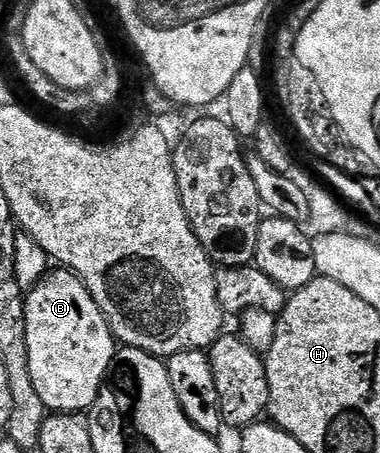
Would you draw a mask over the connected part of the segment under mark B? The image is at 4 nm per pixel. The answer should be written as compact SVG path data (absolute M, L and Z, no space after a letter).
M54 269L42 276L37 284L26 295L26 328L28 329L28 373L32 373L32 385L36 385L36 393L40 396L40 401L44 401L47 412L61 413L64 411L73 411L75 413L89 412L94 406L96 397L102 388L104 377L108 373L108 365L112 365L114 360L114 352L116 350L116 340L114 334L110 331L108 321L104 317L104 313L100 309L100 305L96 305L96 301L92 297L92 293L88 293L88 289L82 284L81 279L72 271L65 269Z

